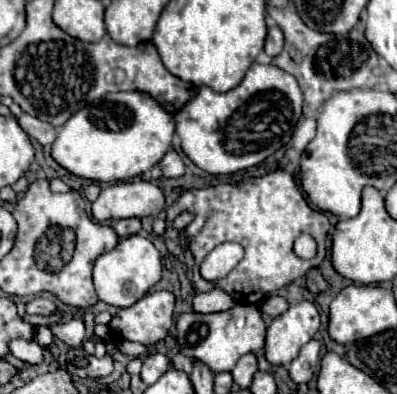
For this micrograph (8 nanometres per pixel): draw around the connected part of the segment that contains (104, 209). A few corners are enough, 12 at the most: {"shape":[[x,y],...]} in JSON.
{"shape":[[150,181],[104,187],[96,221],[156,217],[164,193]]}

